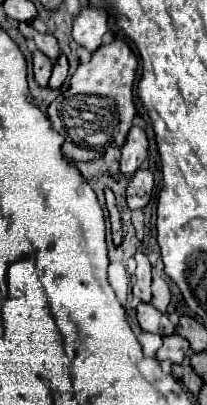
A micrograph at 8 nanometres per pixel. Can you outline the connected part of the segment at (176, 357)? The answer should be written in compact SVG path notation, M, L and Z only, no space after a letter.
M172 333L172 335L166 335L166 337L164 337L164 343L162 343L162 347L158 349L156 359L158 359L158 361L168 359L168 361L172 361L172 363L182 363L182 359L184 359L184 355L186 355L188 351L190 351L188 341L186 341L184 337Z

